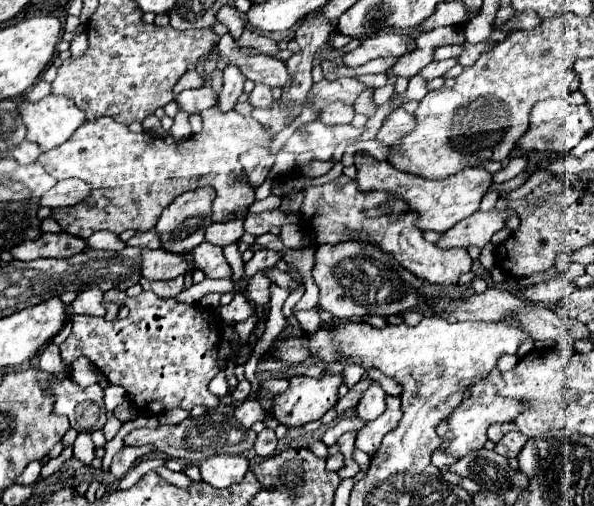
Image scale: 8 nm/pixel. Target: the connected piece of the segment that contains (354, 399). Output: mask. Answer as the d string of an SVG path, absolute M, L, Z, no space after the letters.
M363 379L363 381L359 381L345 397L341 397L339 401L337 401L337 405L335 405L335 409L337 409L337 413L345 413L347 409L353 409L353 407L357 407L357 403L359 403L359 399L361 399L361 395L363 395L363 391L371 385L371 383L375 383L373 379Z

